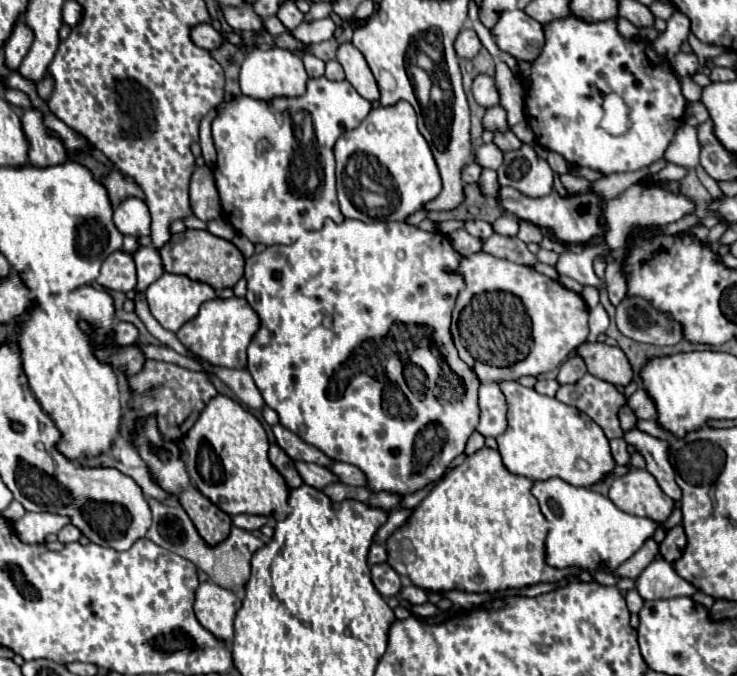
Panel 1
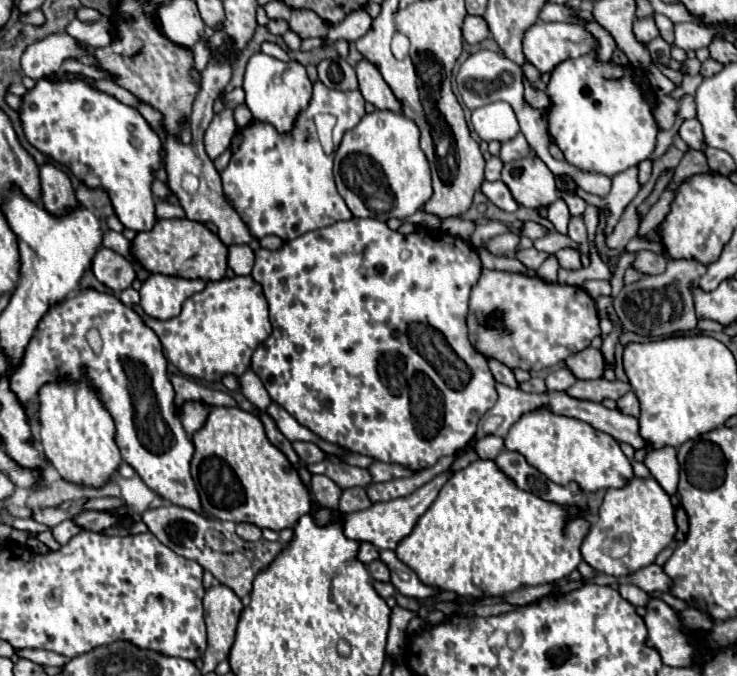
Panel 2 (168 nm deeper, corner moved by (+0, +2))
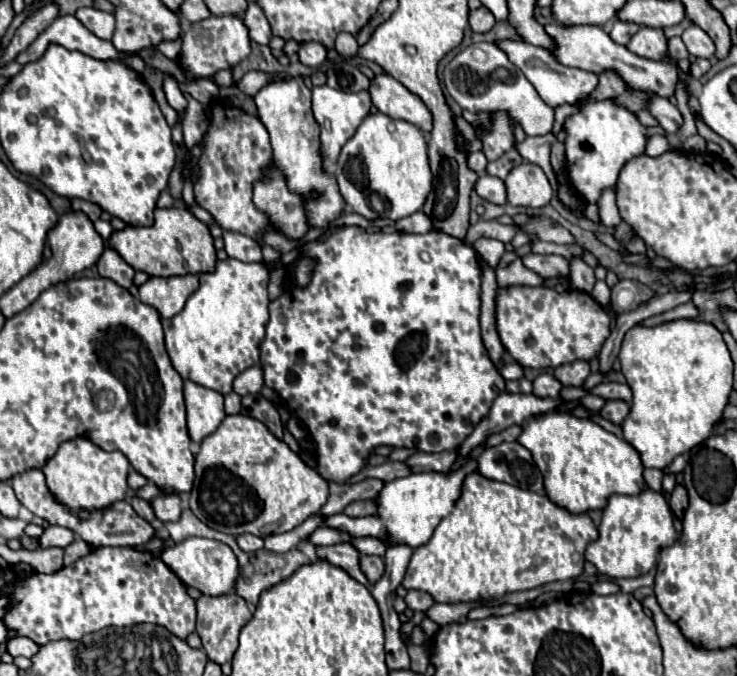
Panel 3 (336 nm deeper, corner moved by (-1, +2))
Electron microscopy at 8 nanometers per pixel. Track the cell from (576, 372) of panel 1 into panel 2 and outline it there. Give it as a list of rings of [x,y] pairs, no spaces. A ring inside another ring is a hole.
[[[560,367],[556,371],[552,371],[548,377],[546,377],[546,387],[550,391],[566,391],[570,385],[576,383],[576,377],[572,377],[572,373],[568,373],[568,369]]]

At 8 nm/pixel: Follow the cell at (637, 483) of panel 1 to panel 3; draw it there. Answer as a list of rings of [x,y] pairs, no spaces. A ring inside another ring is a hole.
[[[645,489],[639,495],[611,495],[599,525],[599,539],[589,543],[585,549],[585,559],[591,561],[599,573],[609,577],[639,577],[649,573],[661,549],[673,545],[677,539],[673,527],[673,515],[667,499],[653,491]]]

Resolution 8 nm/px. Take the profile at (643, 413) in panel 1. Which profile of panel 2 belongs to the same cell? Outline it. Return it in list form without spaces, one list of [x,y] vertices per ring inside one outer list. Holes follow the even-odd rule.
[[[632,391],[626,393],[624,397],[620,397],[616,403],[618,403],[620,413],[624,413],[624,415],[632,415],[632,417],[640,417],[640,407],[638,407],[636,395],[634,395]]]

